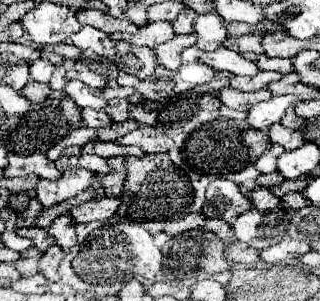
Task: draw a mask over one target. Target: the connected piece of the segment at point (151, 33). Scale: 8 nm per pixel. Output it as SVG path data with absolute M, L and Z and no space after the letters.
M159 21L159 23L149 23L149 25L143 25L139 27L139 31L135 35L129 35L129 33L111 33L111 39L113 41L127 41L131 45L147 45L147 47L155 47L159 43L165 43L169 39L173 39L175 33L171 29L171 23L169 21Z

